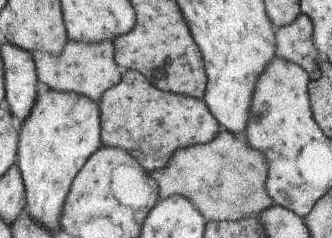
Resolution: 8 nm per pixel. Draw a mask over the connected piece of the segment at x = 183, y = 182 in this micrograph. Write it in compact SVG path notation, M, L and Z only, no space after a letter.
M220 129L212 141L175 150L174 155L165 162L166 167L149 173L159 186L159 199L168 199L172 195L186 197L194 203L194 207L197 207L207 222L218 220L233 222L244 217L258 216L261 211L274 205L273 199L266 193L265 188L269 171L266 157L261 151L250 147L244 135L239 137L228 130Z

